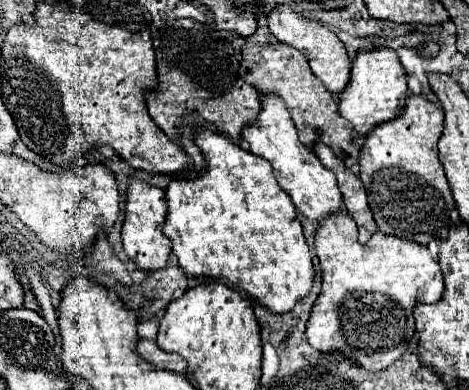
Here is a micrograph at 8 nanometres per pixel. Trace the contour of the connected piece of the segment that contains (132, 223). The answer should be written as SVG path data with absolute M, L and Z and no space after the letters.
M132 177L128 185L128 203L126 203L126 215L122 225L122 241L124 241L126 253L130 255L132 261L138 263L142 271L156 271L168 263L172 245L170 245L170 239L162 233L164 221L166 221L164 191L142 179Z

